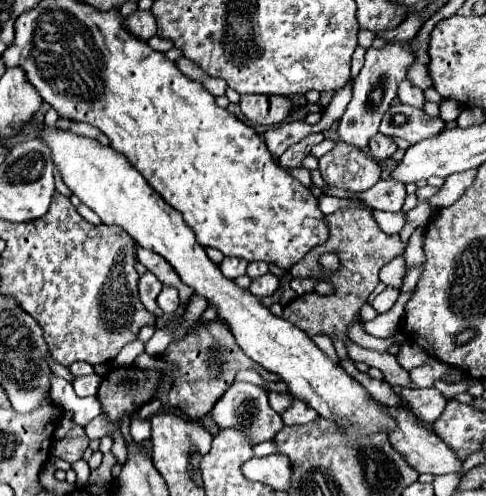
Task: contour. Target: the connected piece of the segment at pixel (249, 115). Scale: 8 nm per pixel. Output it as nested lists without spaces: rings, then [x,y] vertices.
[[[241,96],[241,112],[247,120],[253,124],[279,124],[285,120],[285,116],[291,112],[291,100],[289,98],[279,98],[279,96]]]

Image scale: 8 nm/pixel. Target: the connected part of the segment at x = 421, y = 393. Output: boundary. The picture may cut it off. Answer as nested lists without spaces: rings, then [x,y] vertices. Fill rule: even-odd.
[[[393,386],[395,394],[401,398],[401,402],[423,422],[431,424],[435,422],[445,404],[447,404],[447,398],[437,390],[435,387],[428,388],[401,388],[401,386]]]

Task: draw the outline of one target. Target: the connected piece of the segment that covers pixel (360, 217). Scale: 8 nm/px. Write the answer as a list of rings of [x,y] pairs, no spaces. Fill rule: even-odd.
[[[347,208],[347,210],[339,210],[335,214],[327,216],[327,228],[329,228],[329,240],[315,246],[313,250],[307,252],[305,258],[301,258],[299,262],[291,267],[289,273],[292,277],[315,277],[319,264],[317,258],[325,252],[337,252],[341,258],[341,268],[329,276],[329,282],[337,288],[333,296],[321,296],[321,294],[305,294],[305,296],[297,296],[293,302],[289,302],[283,308],[281,318],[289,320],[291,324],[297,324],[307,336],[337,336],[343,344],[351,342],[347,330],[359,322],[361,322],[361,306],[367,302],[369,294],[373,292],[373,288],[379,284],[379,270],[383,264],[387,264],[389,260],[393,260],[397,254],[401,254],[405,250],[405,244],[399,240],[397,234],[389,236],[385,232],[381,232],[381,228],[377,226],[377,222],[373,220],[371,212],[367,208]]]

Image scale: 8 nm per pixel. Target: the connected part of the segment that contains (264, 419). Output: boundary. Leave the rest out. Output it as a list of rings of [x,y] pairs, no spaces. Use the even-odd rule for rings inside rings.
[[[235,382],[223,396],[221,400],[215,404],[215,408],[211,410],[213,422],[225,430],[225,428],[235,428],[243,434],[247,434],[247,438],[251,442],[265,442],[271,440],[281,428],[283,428],[283,420],[281,416],[269,406],[267,402],[267,392],[255,384],[247,384],[247,382]]]

